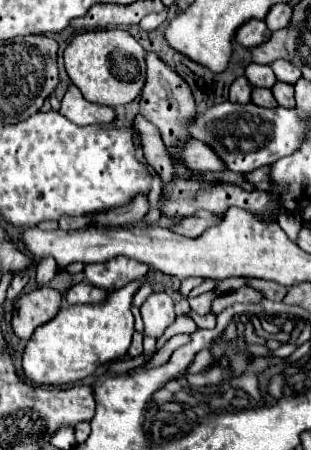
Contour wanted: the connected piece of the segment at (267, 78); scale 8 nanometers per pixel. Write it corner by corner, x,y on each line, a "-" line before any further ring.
249,64
245,70
245,76
257,88
273,88
277,82
273,70
269,66
261,66
261,64

